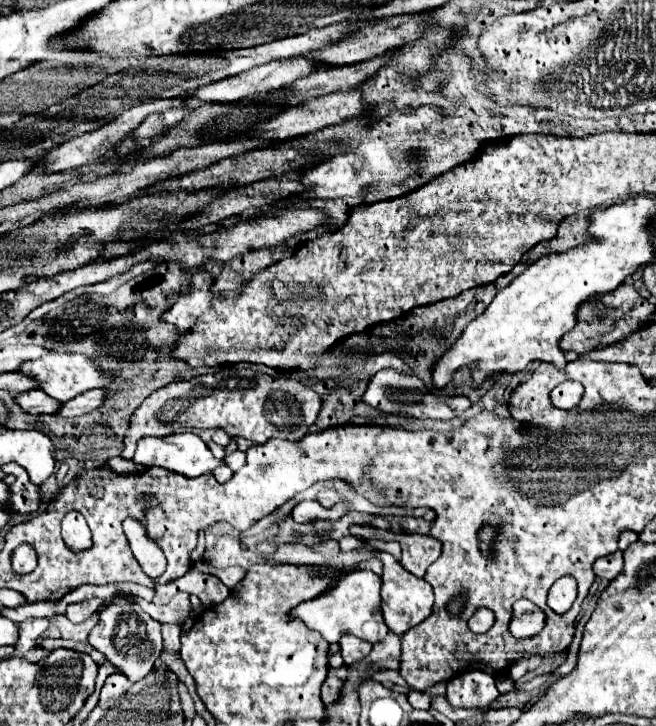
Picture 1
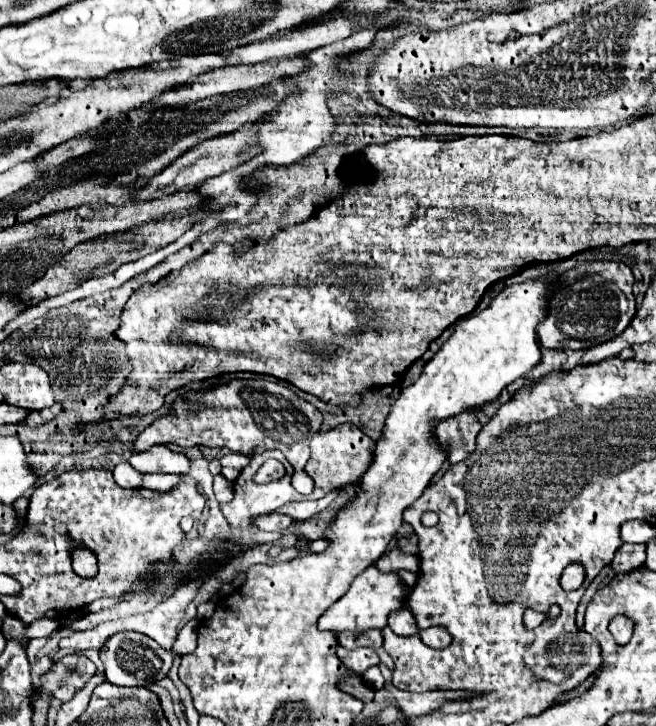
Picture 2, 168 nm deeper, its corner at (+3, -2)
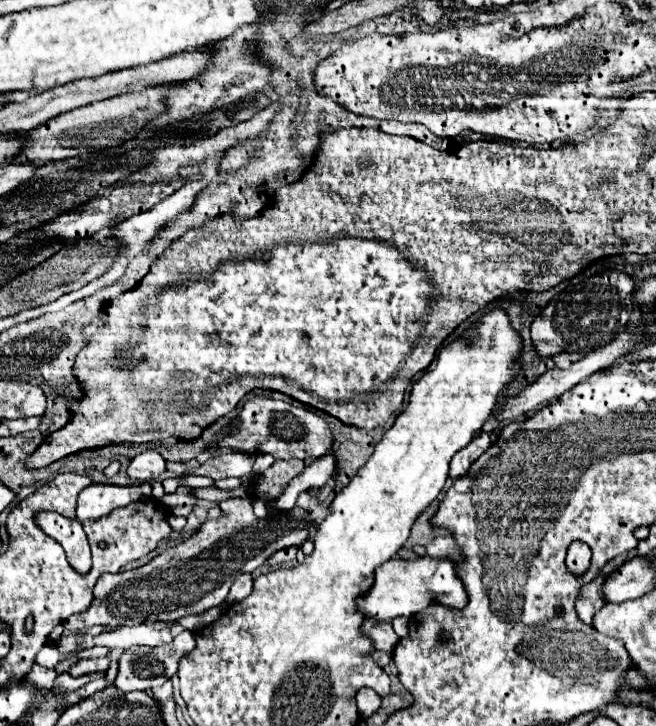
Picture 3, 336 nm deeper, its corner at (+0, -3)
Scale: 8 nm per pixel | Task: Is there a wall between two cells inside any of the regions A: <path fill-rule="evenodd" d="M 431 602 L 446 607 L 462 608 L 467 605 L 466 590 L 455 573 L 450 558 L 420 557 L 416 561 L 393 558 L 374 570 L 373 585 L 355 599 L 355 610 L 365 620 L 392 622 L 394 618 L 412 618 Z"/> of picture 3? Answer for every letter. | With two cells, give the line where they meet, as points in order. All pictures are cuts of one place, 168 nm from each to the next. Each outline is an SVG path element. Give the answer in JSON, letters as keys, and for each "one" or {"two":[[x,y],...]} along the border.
{"A":"one"}

